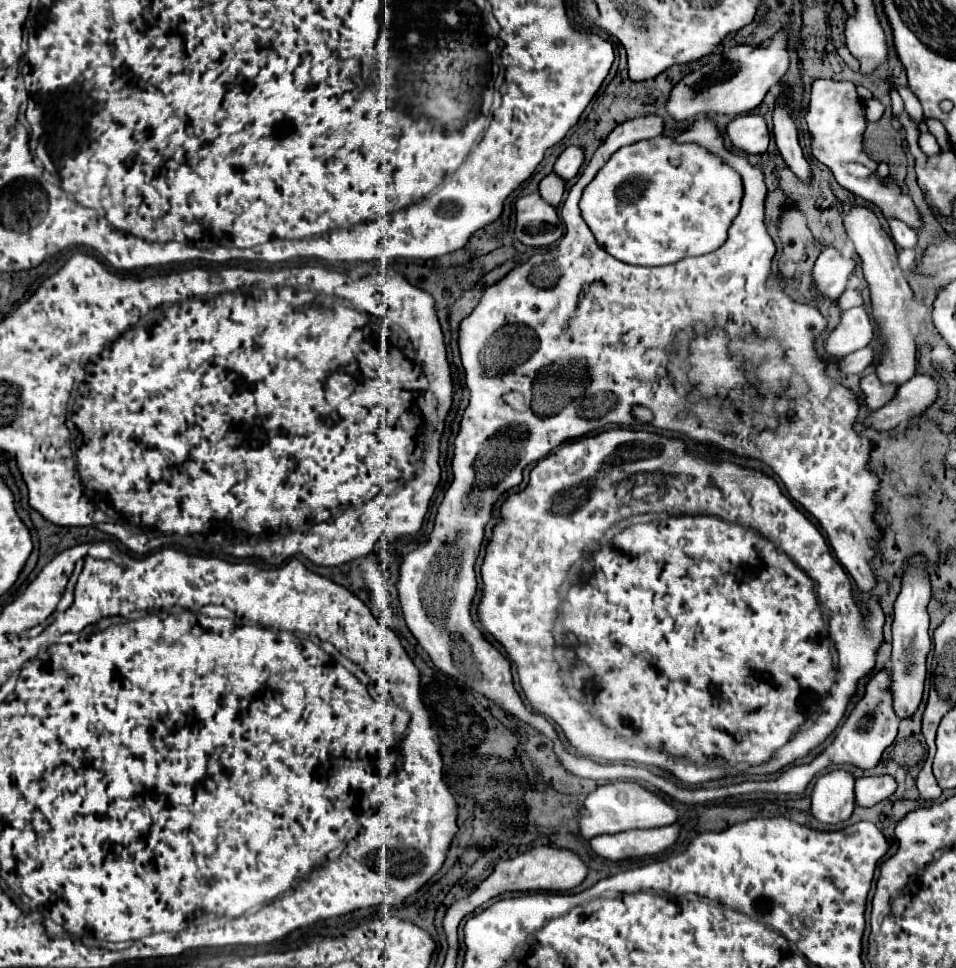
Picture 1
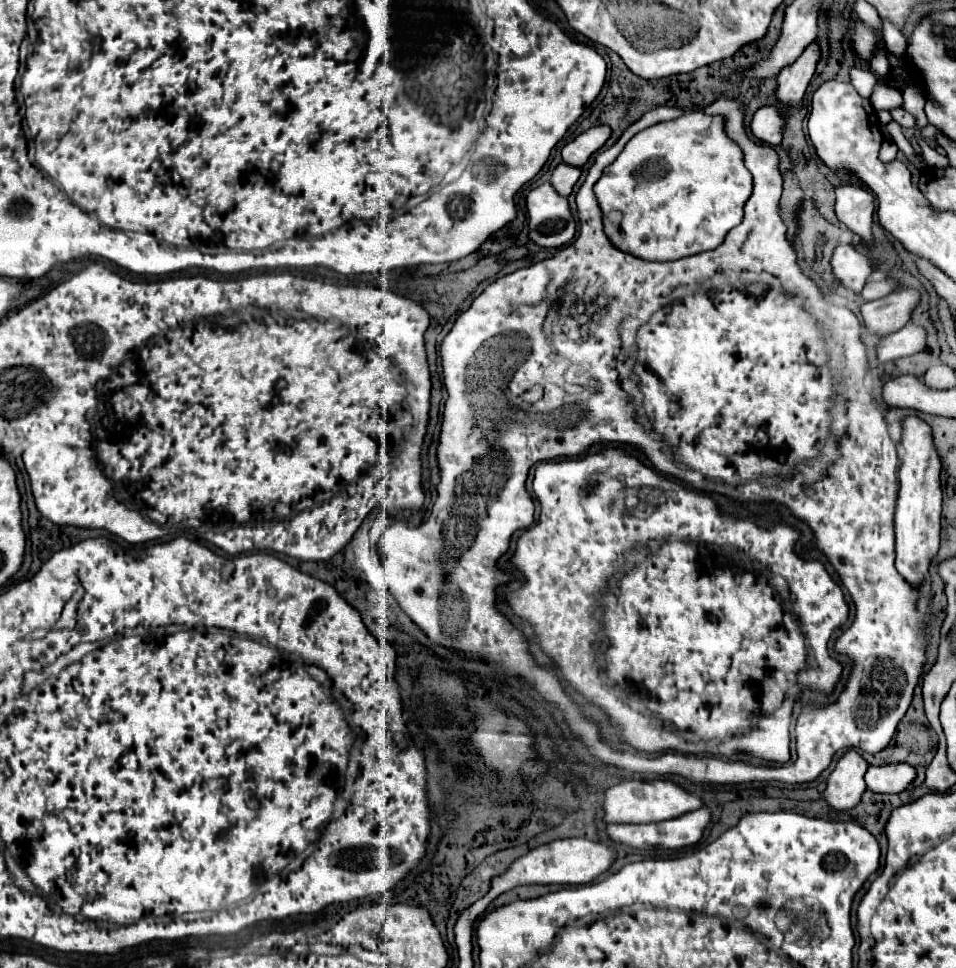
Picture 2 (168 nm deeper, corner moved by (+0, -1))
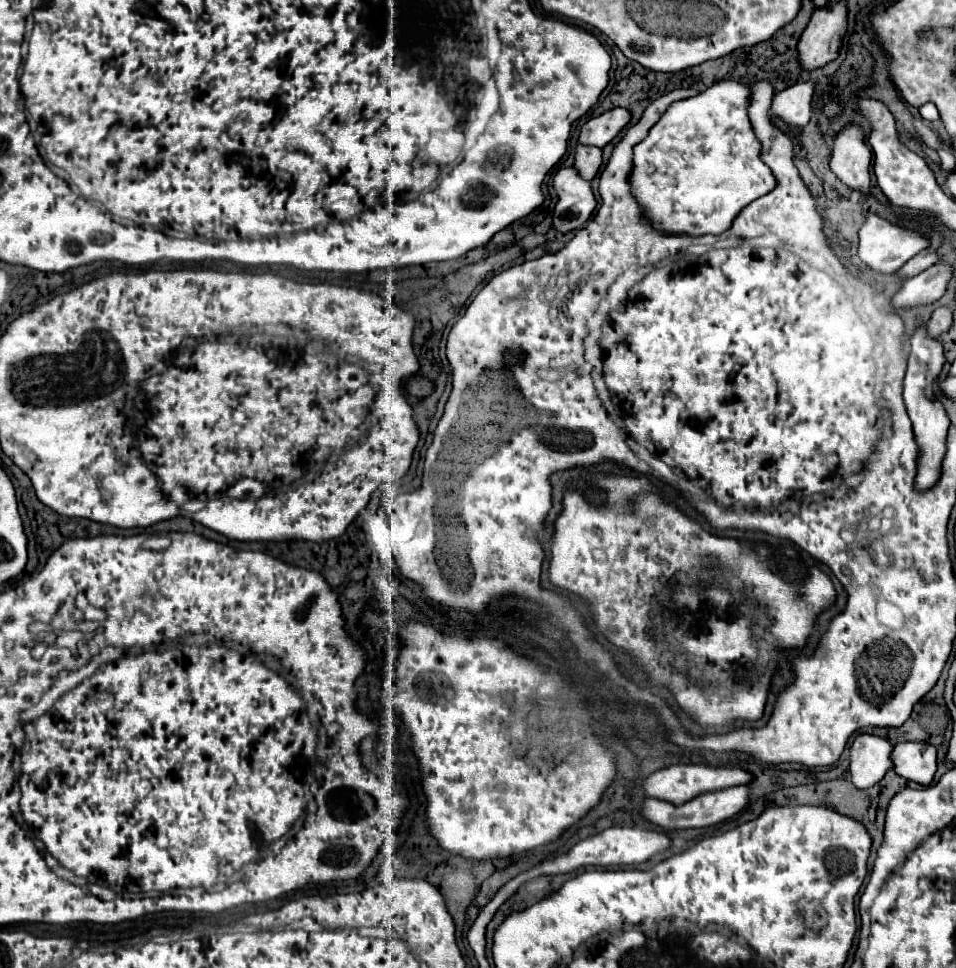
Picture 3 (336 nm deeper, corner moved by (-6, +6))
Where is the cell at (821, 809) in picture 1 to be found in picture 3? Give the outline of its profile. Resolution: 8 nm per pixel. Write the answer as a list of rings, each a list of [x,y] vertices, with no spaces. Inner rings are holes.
[[[859,734],[849,748],[849,782],[855,788],[871,788],[891,768],[891,744],[873,734]]]

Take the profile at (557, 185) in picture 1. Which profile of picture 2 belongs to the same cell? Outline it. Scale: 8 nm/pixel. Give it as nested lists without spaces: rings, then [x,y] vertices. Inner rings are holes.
[[[561,163],[557,165],[553,177],[551,177],[551,183],[553,187],[561,193],[561,195],[571,195],[577,179],[581,177],[581,169],[579,167],[573,167],[573,165],[567,165],[567,163]]]

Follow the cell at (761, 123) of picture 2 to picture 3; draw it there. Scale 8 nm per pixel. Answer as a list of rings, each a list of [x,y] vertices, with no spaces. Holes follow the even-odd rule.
[[[813,80],[797,82],[791,88],[777,92],[771,102],[771,114],[781,118],[789,126],[805,126],[811,116]]]

